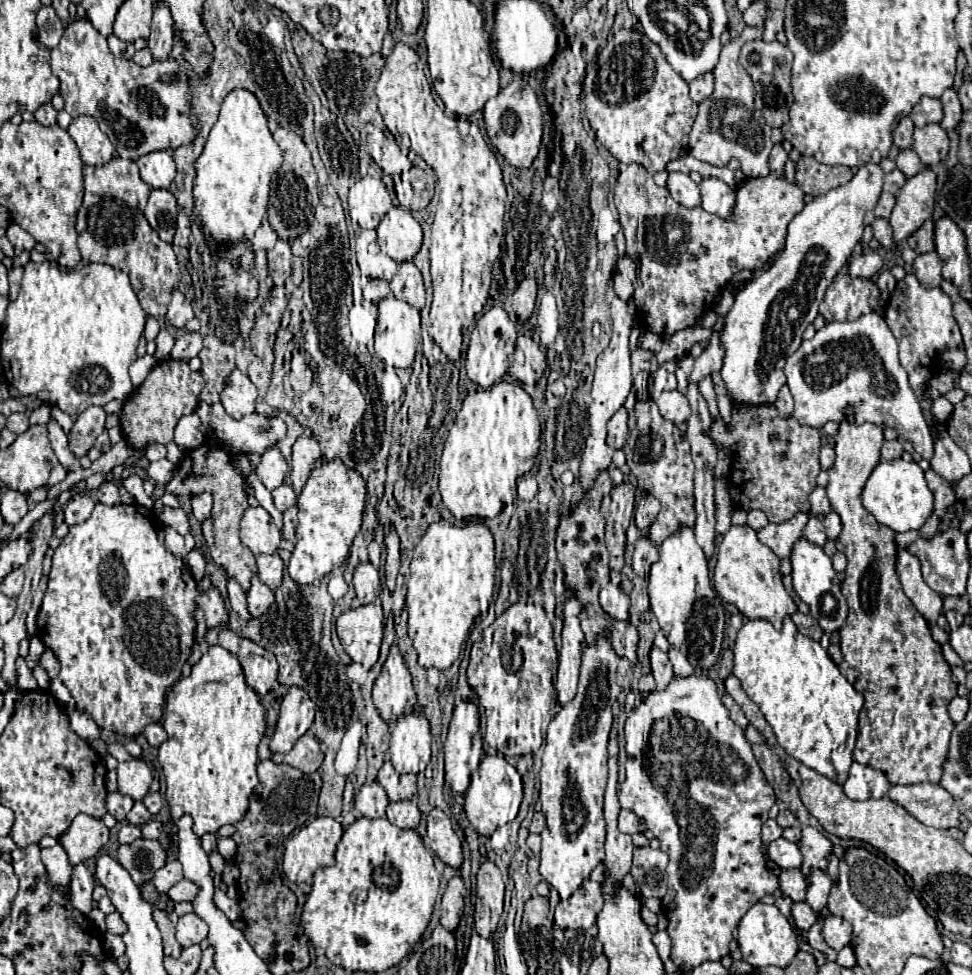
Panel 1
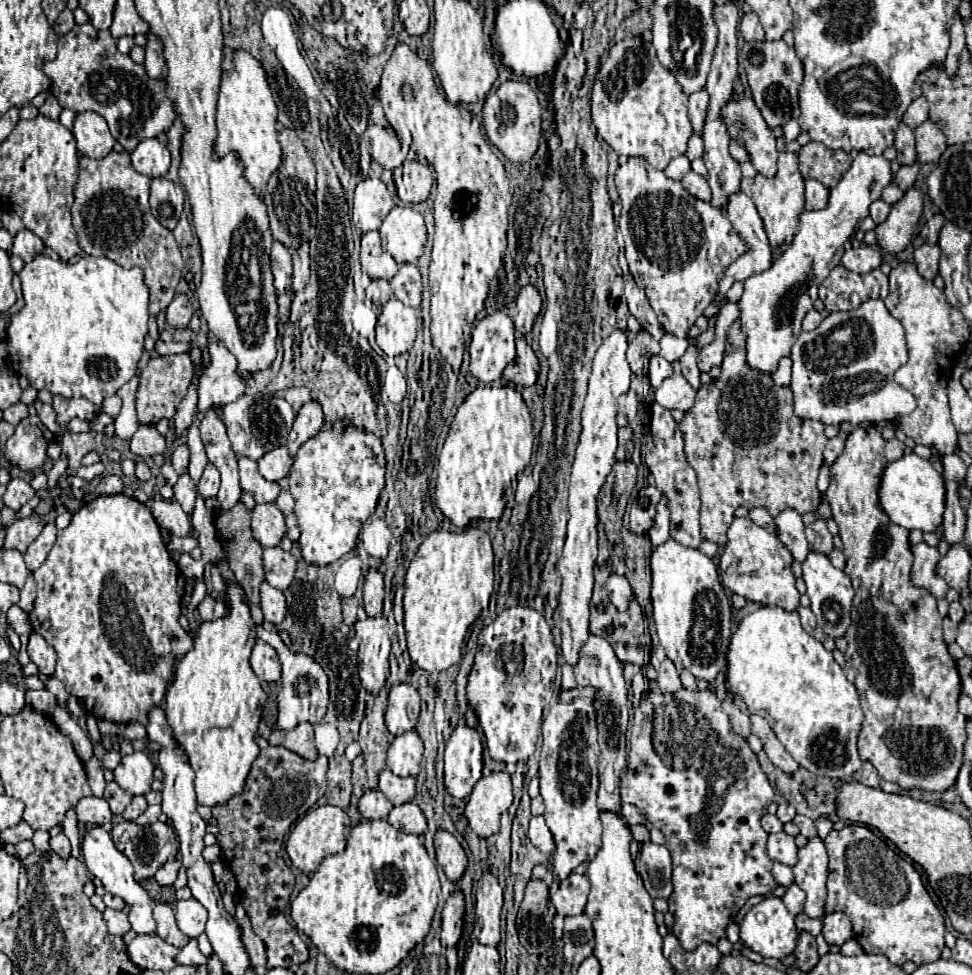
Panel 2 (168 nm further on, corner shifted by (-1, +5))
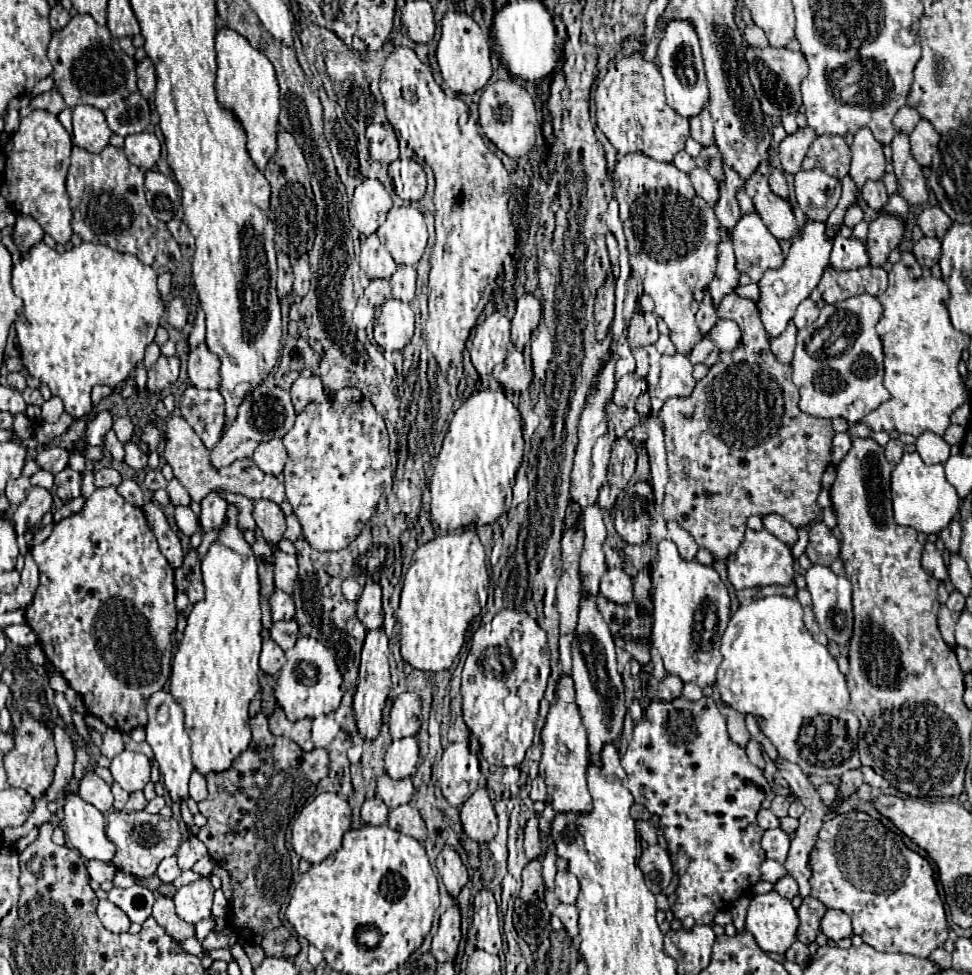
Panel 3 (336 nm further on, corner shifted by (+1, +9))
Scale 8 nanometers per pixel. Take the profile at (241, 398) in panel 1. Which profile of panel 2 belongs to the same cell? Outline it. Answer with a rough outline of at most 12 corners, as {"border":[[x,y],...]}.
{"border":[[210,342],[210,362],[198,382],[198,416],[208,404],[246,390],[236,376],[236,358],[224,344]]}

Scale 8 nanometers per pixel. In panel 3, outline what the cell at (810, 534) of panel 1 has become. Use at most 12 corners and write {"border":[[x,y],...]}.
{"border":[[822,520],[810,524],[806,554],[830,566],[840,542]]}

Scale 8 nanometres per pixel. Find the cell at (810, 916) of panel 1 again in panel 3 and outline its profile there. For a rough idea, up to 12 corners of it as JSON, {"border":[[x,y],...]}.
{"border":[[792,876],[774,884],[780,896],[792,900],[798,896],[798,884]]}

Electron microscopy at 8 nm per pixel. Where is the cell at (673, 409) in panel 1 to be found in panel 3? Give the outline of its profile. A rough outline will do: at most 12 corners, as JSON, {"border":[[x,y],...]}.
{"border":[[684,354],[662,356],[656,386],[660,400],[686,398],[694,390]]}

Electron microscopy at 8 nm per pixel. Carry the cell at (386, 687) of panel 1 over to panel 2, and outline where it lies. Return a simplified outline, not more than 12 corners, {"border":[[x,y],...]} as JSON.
{"border":[[416,688],[390,690],[386,726],[398,736],[410,732],[420,714]]}

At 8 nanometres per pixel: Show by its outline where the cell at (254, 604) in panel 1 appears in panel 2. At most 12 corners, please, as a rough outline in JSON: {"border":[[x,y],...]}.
{"border":[[268,582],[260,588],[264,620],[280,624],[286,616],[284,594]]}

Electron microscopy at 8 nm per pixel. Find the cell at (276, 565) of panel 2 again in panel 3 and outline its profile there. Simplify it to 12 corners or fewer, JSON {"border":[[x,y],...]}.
{"border":[[274,552],[274,584],[292,594],[296,556]]}

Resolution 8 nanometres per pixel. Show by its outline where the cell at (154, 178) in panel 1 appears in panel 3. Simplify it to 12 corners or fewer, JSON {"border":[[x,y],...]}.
{"border":[[150,132],[126,136],[124,154],[142,170],[160,158],[160,142]]}

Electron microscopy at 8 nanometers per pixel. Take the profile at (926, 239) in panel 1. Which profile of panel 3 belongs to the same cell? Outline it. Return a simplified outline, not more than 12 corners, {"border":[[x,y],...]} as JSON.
{"border":[[940,206],[918,216],[924,236],[942,240],[952,220]]}

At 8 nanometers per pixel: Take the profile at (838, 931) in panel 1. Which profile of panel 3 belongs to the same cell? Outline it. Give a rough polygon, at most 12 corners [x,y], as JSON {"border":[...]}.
{"border":[[828,910],[820,924],[826,938],[838,942],[852,936],[850,918]]}

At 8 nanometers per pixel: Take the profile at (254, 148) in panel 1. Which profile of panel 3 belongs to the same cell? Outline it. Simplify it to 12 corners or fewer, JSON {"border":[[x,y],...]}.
{"border":[[234,30],[216,34],[216,96],[264,170],[276,152],[272,62]]}

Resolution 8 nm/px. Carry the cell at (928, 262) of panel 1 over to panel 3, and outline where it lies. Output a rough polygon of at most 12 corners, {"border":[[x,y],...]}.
{"border":[[922,238],[912,252],[922,268],[940,260],[940,240]]}

